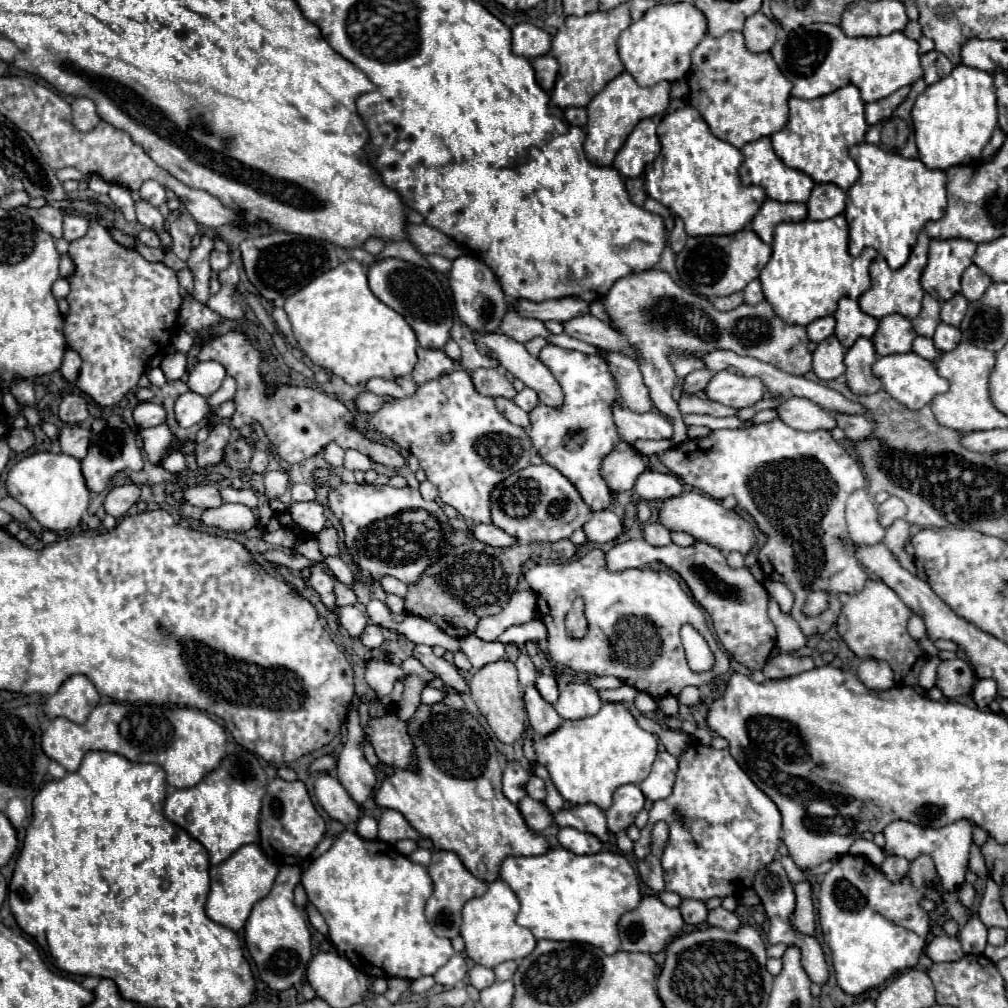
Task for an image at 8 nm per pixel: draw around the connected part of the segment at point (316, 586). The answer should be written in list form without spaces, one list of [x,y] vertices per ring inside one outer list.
[[[317,564],[311,568],[311,588],[315,592],[333,592],[333,584],[335,580],[325,572],[325,564]]]

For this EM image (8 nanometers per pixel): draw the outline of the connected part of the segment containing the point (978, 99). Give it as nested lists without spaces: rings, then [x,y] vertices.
[[[957,64],[949,76],[927,86],[927,90],[917,96],[911,116],[919,160],[927,168],[947,170],[957,164],[973,164],[981,158],[981,150],[997,128],[997,96],[993,76],[983,70]]]

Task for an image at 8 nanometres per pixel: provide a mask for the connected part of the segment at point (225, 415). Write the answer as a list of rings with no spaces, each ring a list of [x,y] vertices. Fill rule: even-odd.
[[[228,401],[221,404],[218,407],[218,410],[215,413],[212,413],[210,416],[210,423],[206,428],[210,431],[214,427],[214,420],[216,417],[221,417],[223,419],[231,419],[235,412],[235,404],[233,401]]]

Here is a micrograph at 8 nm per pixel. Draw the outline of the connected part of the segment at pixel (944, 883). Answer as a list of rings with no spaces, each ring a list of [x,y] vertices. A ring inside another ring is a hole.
[[[897,820],[883,830],[885,852],[895,854],[895,856],[903,856],[907,860],[913,860],[919,854],[929,852],[933,856],[935,868],[937,868],[937,886],[953,892],[965,882],[965,872],[967,872],[967,862],[969,862],[969,846],[973,842],[971,828],[973,828],[973,824],[969,820],[957,820],[957,822],[951,822],[943,828],[921,828],[917,824]]]

